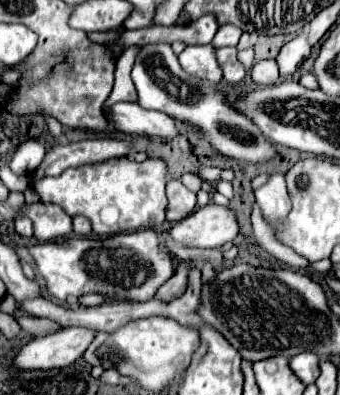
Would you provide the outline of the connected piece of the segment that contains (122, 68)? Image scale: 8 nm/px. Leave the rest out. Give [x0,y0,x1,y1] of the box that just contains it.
[105,45,139,115]

